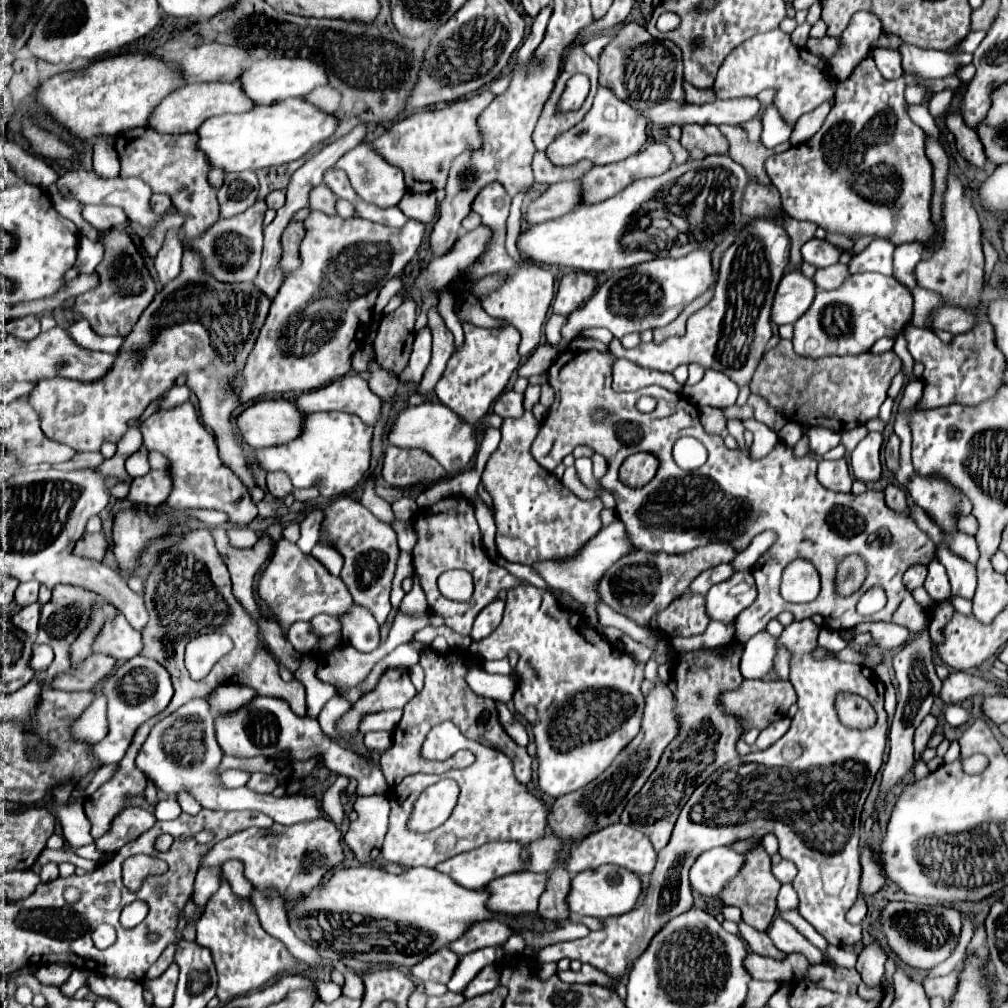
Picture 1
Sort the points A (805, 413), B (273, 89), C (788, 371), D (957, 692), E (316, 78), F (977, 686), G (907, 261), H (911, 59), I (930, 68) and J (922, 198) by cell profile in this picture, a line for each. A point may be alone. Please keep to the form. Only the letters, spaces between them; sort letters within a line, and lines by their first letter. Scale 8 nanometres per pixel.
A C
B E
D F
G
H I
J

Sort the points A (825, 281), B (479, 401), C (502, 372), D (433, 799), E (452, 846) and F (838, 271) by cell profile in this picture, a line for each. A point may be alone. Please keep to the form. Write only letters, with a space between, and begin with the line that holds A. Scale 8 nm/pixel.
A F
B C
D
E

